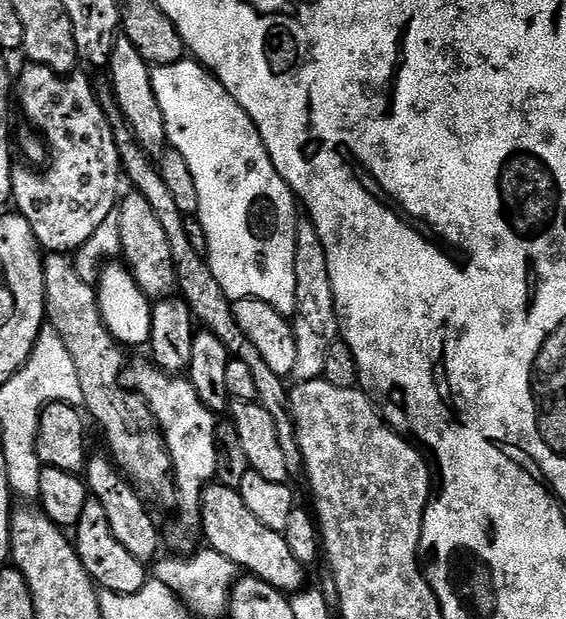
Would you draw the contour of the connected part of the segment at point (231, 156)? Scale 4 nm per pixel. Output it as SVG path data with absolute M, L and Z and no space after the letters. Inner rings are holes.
M185 58L177 64L151 69L152 93L162 110L167 143L186 158L198 190L198 219L208 243L208 269L229 301L261 300L286 318L296 316L296 225L298 200L285 182L260 137L256 124L242 106L203 64Z

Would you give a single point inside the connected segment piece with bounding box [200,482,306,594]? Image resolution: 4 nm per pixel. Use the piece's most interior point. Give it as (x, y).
(231, 530)

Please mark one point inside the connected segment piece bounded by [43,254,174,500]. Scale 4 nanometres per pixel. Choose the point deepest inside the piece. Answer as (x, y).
(137, 447)

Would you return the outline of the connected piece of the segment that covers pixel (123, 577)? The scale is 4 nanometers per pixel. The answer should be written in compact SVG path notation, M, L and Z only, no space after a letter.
M89 498L84 508L79 509L80 521L76 524L74 543L76 553L82 566L88 571L92 583L105 588L105 593L115 594L121 598L132 596L150 579L149 569L138 562L122 547L122 542L114 538L114 530L110 530L110 521L106 518L106 510L102 510L102 502Z

